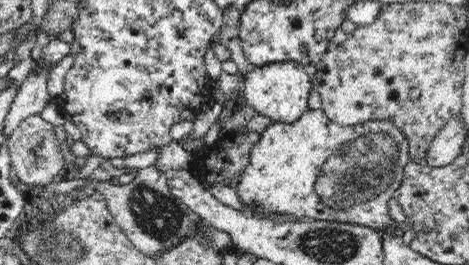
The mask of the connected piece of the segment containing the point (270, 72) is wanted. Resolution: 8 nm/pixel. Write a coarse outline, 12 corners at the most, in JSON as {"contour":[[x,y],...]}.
{"contour":[[282,62],[242,75],[244,103],[294,124],[308,110],[304,65]]}

